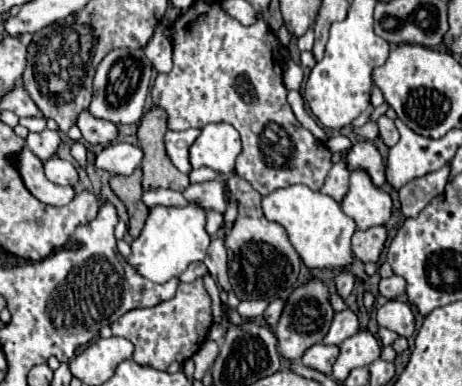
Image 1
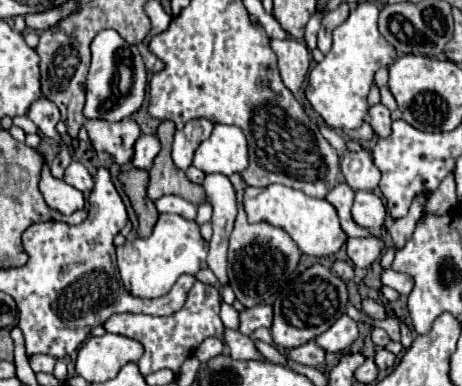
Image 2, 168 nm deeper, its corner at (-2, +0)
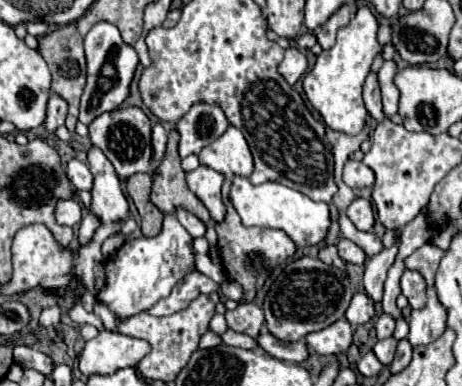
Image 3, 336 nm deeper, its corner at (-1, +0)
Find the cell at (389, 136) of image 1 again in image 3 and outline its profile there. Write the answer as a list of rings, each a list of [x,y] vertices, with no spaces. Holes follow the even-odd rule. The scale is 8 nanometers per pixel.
[[[369,73],[369,75],[367,75],[367,81],[365,81],[365,85],[363,85],[363,99],[365,99],[367,113],[369,113],[377,123],[381,123],[381,121],[385,119],[385,115],[383,115],[381,93],[379,93],[379,85],[377,85],[377,75],[375,75],[375,73]]]

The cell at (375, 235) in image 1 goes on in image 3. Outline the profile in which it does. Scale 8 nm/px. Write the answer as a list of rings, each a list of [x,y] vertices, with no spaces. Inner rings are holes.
[[[341,239],[339,245],[337,245],[337,249],[339,249],[339,257],[341,257],[345,263],[363,265],[365,259],[367,259],[367,253],[365,253],[359,245],[355,245],[353,241],[349,241],[349,239]]]

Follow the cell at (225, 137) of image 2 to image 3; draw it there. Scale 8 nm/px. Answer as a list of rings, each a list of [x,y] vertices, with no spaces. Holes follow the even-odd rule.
[[[229,125],[227,131],[219,139],[215,139],[215,143],[203,147],[203,151],[199,153],[199,163],[211,167],[217,173],[223,173],[225,177],[249,177],[253,171],[249,145],[243,133],[233,125]]]

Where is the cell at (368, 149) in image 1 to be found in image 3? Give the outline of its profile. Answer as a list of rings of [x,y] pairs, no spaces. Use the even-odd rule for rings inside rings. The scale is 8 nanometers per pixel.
[[[349,159],[343,169],[343,183],[347,187],[359,191],[359,189],[371,187],[371,183],[375,183],[375,173],[365,163]]]

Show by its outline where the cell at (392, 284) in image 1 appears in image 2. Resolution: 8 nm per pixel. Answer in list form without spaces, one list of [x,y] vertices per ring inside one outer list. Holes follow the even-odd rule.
[[[386,269],[386,271],[382,273],[382,283],[388,285],[388,287],[392,287],[392,289],[396,289],[400,295],[408,295],[408,293],[412,291],[412,287],[414,287],[412,275],[408,275],[408,273],[398,273],[398,271],[394,271],[394,269]]]

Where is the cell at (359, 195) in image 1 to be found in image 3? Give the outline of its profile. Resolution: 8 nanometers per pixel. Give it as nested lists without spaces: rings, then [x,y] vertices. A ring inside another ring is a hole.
[[[357,197],[345,211],[349,215],[349,219],[353,221],[353,225],[361,231],[369,231],[373,229],[375,223],[375,213],[373,213],[373,203],[369,199]]]

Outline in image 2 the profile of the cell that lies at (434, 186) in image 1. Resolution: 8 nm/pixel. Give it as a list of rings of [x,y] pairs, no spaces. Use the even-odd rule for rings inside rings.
[[[420,195],[420,199],[414,199],[408,215],[404,215],[402,219],[396,219],[394,225],[390,227],[390,235],[394,241],[394,249],[402,249],[406,245],[406,241],[412,237],[416,223],[422,217],[422,209],[424,209],[424,199],[428,199],[428,195]]]

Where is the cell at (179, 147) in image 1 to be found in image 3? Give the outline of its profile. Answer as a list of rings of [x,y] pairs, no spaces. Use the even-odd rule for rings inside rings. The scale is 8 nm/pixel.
[[[197,103],[189,109],[189,113],[177,123],[179,139],[179,157],[185,159],[193,153],[199,153],[211,141],[225,133],[229,121],[219,105]]]

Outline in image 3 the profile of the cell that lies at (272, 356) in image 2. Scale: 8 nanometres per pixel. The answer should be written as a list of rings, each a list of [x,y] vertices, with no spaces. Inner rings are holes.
[[[227,331],[221,335],[223,343],[225,345],[231,345],[231,347],[241,347],[241,349],[259,349],[259,343],[249,337],[249,335],[243,335],[243,333],[237,333],[237,331]]]

